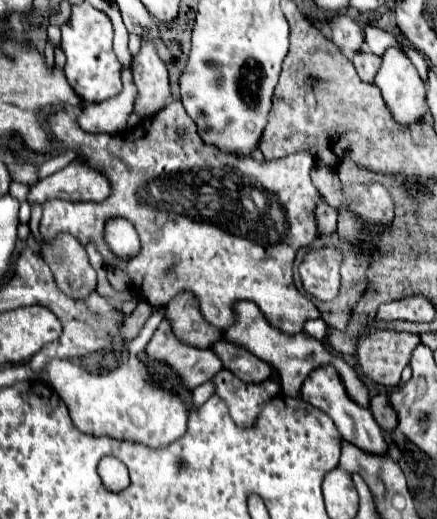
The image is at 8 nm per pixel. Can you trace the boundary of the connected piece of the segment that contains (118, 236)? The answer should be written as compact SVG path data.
M108 220L104 226L104 240L118 262L128 262L140 252L140 238L128 220Z

